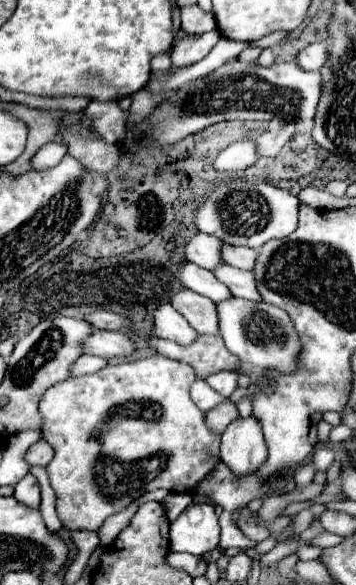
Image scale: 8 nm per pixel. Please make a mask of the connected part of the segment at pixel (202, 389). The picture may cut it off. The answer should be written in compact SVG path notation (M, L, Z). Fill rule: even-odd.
M203 379L195 381L195 385L191 385L191 397L203 411L209 411L227 401L223 395L217 395L215 391L211 391Z

